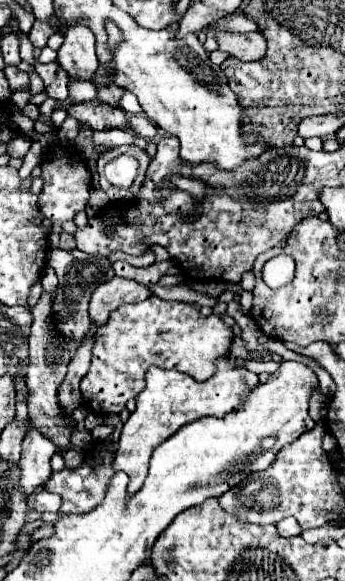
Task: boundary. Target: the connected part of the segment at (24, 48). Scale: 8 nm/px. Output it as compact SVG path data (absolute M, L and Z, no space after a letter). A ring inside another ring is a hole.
M19 32L17 34L19 36L19 48L21 48L21 60L23 62L27 62L33 70L35 70L35 54L33 54L33 46L31 46L31 42L29 42L29 38L27 38L27 34L23 34L23 32Z

